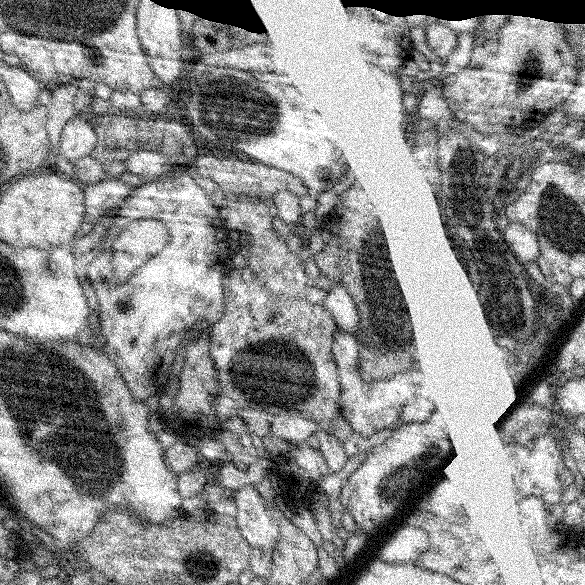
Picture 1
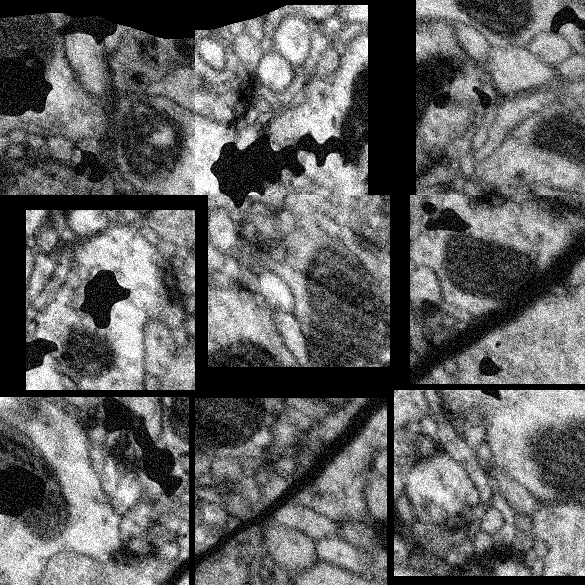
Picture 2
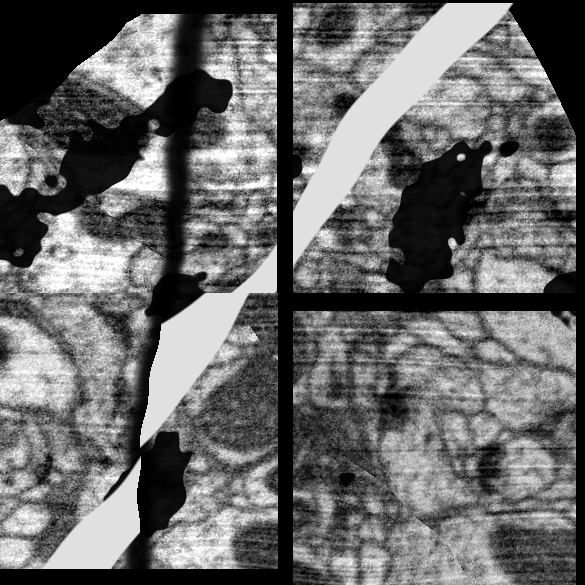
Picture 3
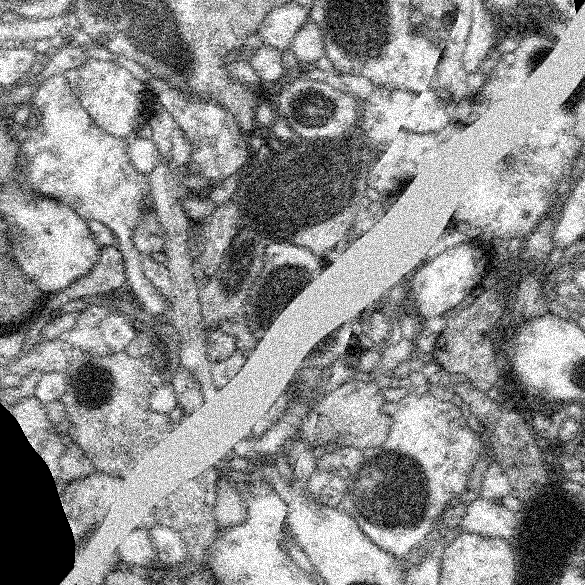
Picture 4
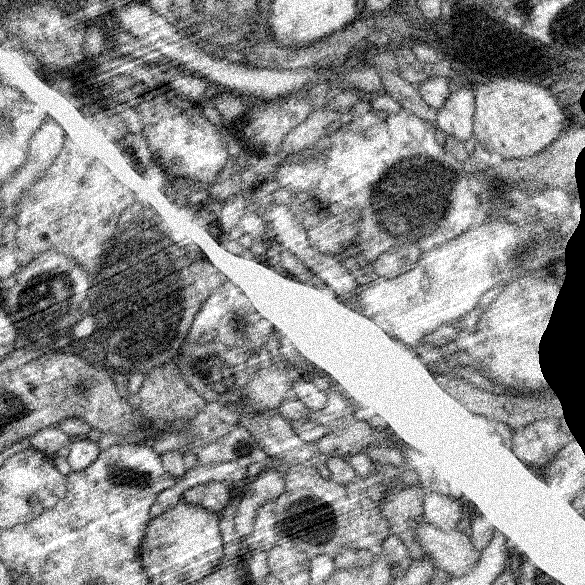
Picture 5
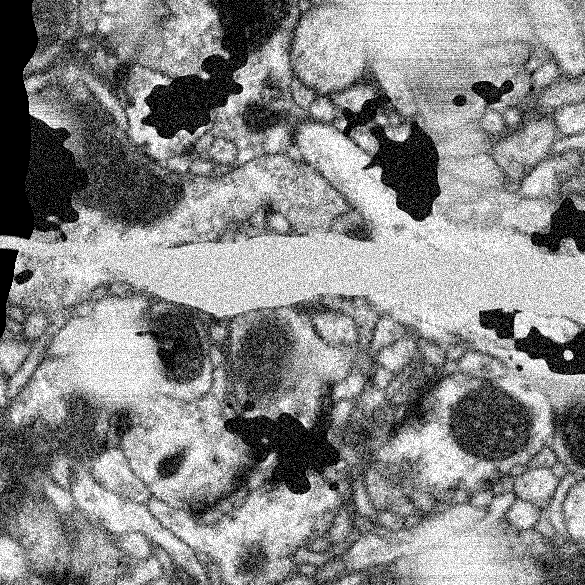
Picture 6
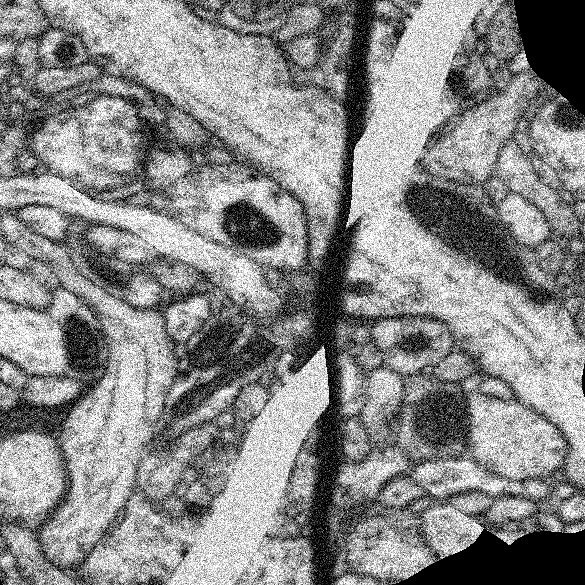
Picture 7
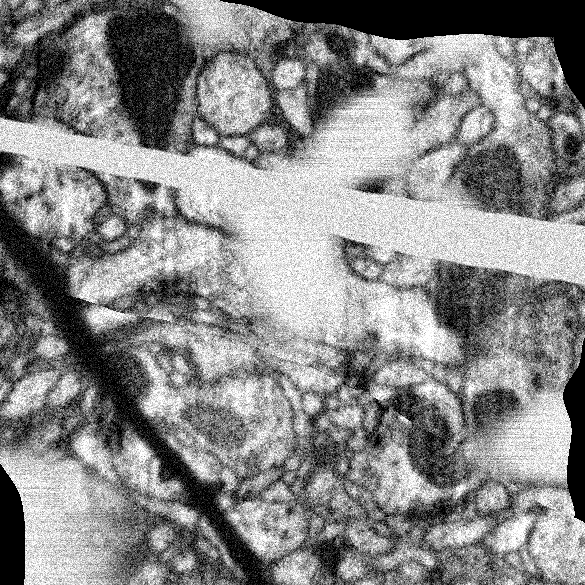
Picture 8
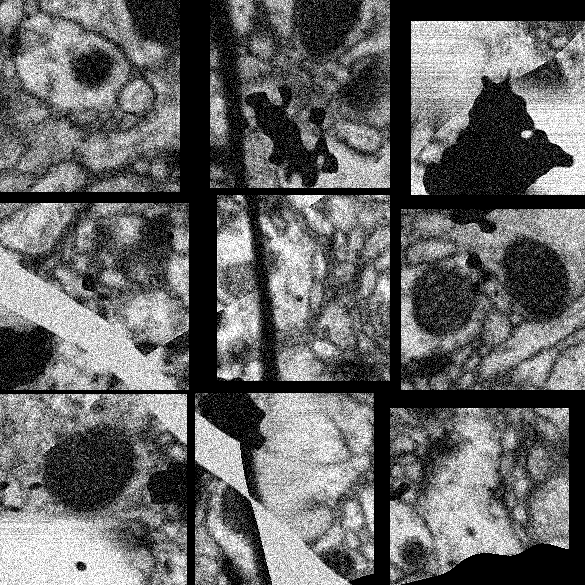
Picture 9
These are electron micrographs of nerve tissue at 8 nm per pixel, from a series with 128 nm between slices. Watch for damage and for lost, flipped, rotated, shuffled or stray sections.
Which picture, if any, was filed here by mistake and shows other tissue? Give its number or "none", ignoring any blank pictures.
7

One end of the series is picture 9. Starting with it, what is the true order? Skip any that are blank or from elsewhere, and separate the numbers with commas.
9, 8, 6, 5, 4, 3, 2, 1

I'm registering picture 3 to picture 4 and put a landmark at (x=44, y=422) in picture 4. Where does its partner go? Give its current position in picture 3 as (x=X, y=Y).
(x=448, y=124)

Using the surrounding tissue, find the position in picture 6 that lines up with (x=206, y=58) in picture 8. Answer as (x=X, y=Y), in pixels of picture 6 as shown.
(x=306, y=17)

